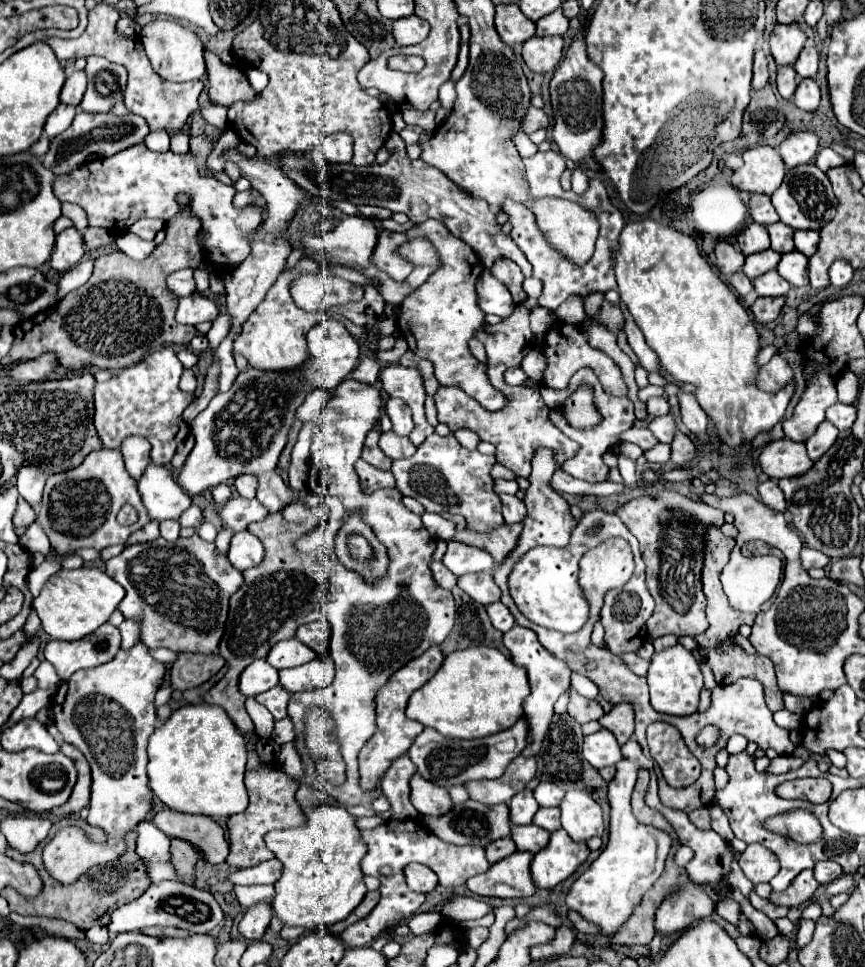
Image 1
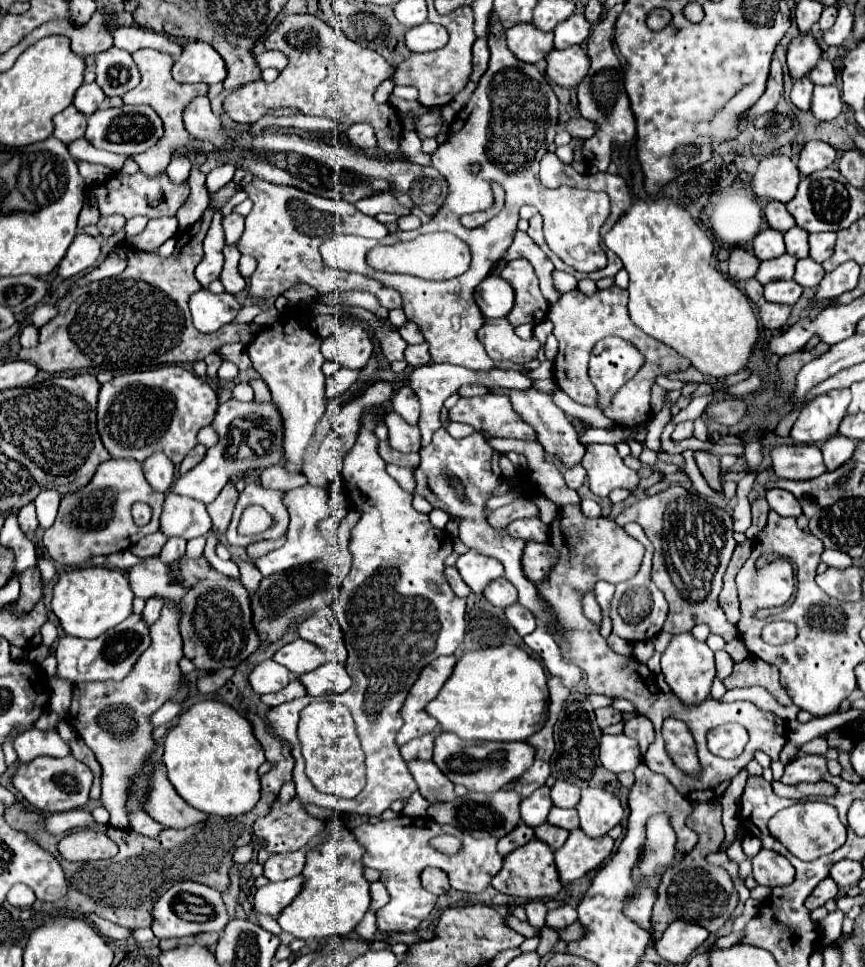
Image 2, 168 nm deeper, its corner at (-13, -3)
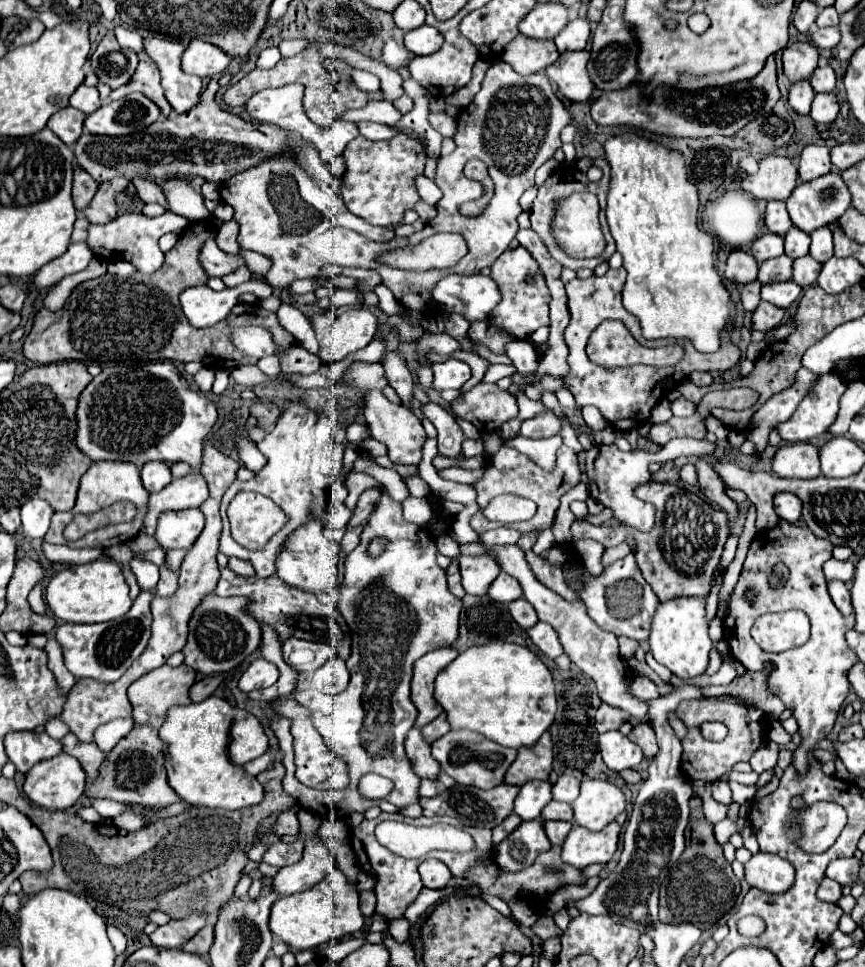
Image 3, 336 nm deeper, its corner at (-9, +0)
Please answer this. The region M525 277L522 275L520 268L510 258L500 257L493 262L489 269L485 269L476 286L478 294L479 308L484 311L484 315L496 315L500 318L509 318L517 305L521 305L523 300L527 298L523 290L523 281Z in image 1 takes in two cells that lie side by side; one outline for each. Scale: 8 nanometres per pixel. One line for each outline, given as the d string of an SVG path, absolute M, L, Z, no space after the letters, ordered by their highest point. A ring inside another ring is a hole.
M497 258L489 268L489 272L492 277L502 282L503 286L506 286L516 305L521 305L523 300L527 298L523 290L525 277L522 275L519 266L510 258Z
M485 269L485 272L483 272L480 279L478 279L476 289L478 294L479 308L484 311L484 315L495 314L496 316L504 319L509 318L509 316L514 313L514 309L517 305L514 303L514 300L510 295L510 291L507 290L506 286L503 286L502 282L490 275L489 269Z

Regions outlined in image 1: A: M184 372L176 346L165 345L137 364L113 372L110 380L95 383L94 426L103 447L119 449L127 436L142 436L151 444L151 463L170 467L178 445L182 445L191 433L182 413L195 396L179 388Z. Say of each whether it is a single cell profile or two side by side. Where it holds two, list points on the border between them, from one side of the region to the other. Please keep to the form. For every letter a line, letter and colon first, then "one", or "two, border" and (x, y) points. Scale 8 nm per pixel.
A: one

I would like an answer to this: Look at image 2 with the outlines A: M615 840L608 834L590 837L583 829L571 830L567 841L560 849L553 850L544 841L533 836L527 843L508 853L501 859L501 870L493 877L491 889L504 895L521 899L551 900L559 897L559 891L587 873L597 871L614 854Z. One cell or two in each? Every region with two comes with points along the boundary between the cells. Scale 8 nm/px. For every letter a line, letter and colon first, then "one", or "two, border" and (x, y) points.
A: two, border (554, 850), (554, 864), (558, 878), (564, 886)

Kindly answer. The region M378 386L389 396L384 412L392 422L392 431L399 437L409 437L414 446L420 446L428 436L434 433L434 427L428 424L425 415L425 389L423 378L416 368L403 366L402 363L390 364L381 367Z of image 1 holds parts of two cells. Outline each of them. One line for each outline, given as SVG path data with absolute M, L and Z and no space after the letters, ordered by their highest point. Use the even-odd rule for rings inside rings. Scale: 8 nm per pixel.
M402 363L382 366L378 386L386 391L389 398L400 399L409 406L415 425L409 439L414 446L420 446L435 432L426 420L424 404L427 394L422 375L416 368L403 366Z
M389 398L384 412L392 422L392 431L399 437L410 437L414 430L413 415L410 408L400 399Z

